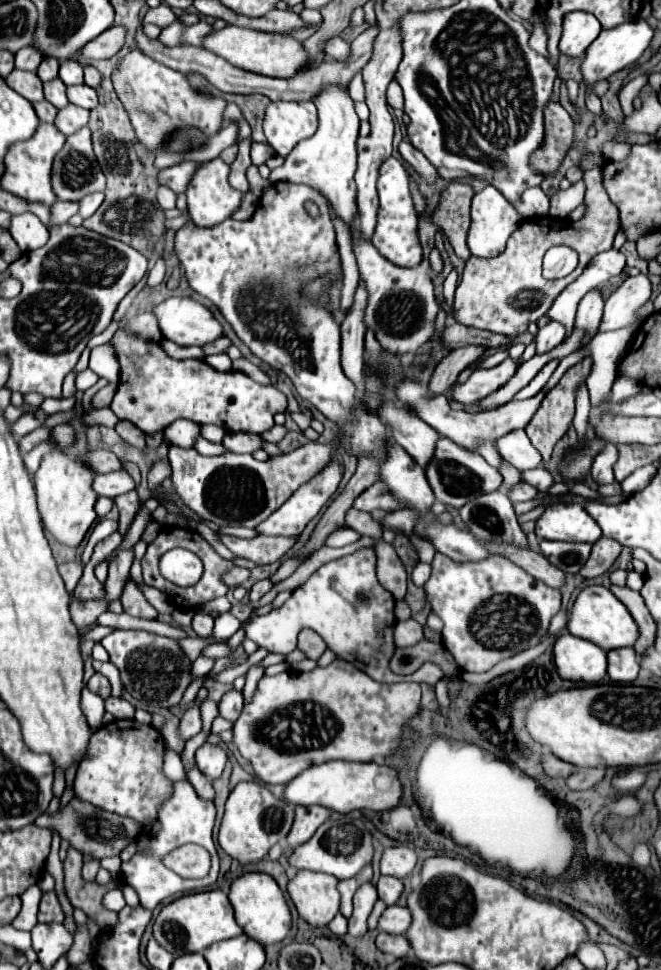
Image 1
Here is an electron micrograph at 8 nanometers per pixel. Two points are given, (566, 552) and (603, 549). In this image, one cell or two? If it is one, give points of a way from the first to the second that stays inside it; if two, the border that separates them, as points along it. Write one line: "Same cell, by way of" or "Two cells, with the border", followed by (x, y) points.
Two cells, with the border (580, 574), (580, 570), (583, 568), (583, 565), (585, 565), (585, 563), (589, 560), (593, 544)

